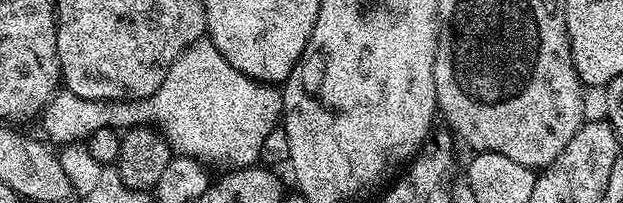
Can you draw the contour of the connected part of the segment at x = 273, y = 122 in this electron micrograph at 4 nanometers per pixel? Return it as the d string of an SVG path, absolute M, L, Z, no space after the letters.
M202 38L189 46L177 60L168 67L162 86L153 96L144 100L83 100L67 90L57 91L42 113L47 139L87 141L94 130L115 128L127 130L137 126L155 126L167 140L177 156L189 156L201 162L228 164L233 169L255 165L260 159L260 151L266 136L281 123L284 111L284 97L279 87L262 84L246 74L234 70L222 54L212 45L211 40Z

